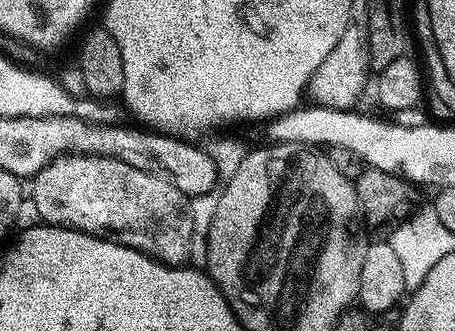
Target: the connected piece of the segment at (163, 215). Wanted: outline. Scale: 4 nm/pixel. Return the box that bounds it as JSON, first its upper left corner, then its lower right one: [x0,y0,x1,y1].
[29,151,193,265]

